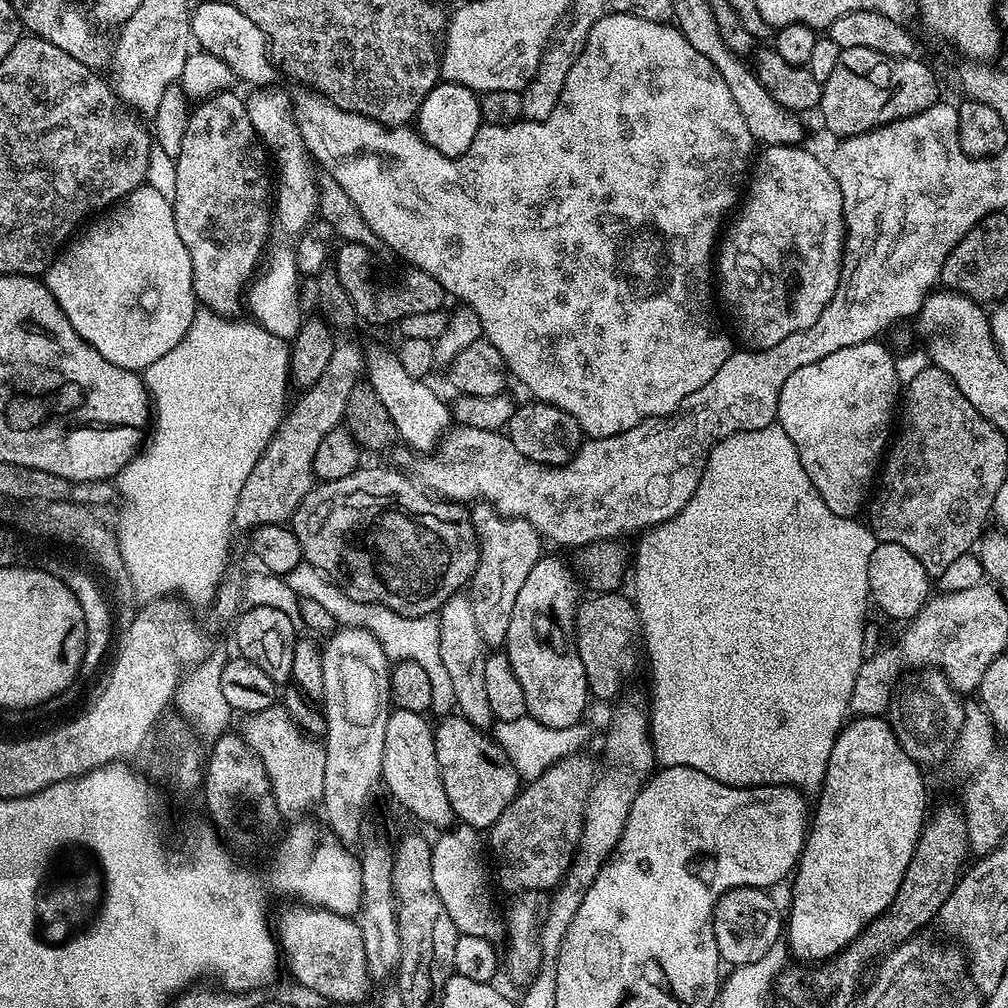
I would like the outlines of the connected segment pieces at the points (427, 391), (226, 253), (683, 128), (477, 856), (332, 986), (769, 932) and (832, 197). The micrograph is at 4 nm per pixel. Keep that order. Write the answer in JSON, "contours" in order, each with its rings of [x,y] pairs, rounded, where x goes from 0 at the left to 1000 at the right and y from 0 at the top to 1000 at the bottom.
{"contours":[[[[383,345],[366,350],[363,357],[363,377],[373,388],[375,395],[379,395],[387,415],[391,415],[393,431],[398,438],[402,437],[413,448],[421,448],[417,450],[428,449],[425,447],[438,439],[450,417],[445,402],[437,398],[436,391],[425,379],[416,373],[403,371],[396,352],[390,346],[389,349]]],[[[230,89],[215,91],[199,98],[189,108],[185,137],[181,137],[181,149],[173,159],[175,194],[171,198],[177,232],[185,248],[188,248],[195,299],[205,309],[227,315],[233,314],[237,311],[234,309],[240,306],[244,287],[263,257],[272,230],[272,175],[266,172],[268,159],[263,144],[248,121],[245,102],[232,92]]],[[[623,12],[621,14],[605,14],[604,16],[599,16],[593,22],[589,22],[589,30],[585,30],[577,54],[573,54],[569,65],[565,65],[565,73],[562,73],[562,85],[558,89],[556,99],[550,105],[546,117],[542,117],[541,119],[520,119],[519,121],[510,123],[480,123],[474,129],[470,141],[456,155],[439,155],[438,151],[431,149],[431,145],[427,145],[417,136],[417,132],[413,130],[412,126],[383,127],[367,117],[356,115],[355,113],[344,111],[335,105],[331,105],[328,101],[321,98],[320,95],[309,89],[302,89],[302,92],[298,96],[293,96],[292,114],[294,126],[302,134],[301,143],[310,152],[311,160],[318,168],[321,166],[325,170],[322,172],[328,178],[335,180],[339,185],[339,188],[343,188],[343,192],[349,197],[351,204],[359,212],[359,216],[363,216],[363,220],[369,225],[371,233],[384,245],[386,242],[395,253],[402,254],[409,261],[406,263],[410,267],[422,270],[434,277],[445,295],[453,294],[453,299],[467,305],[474,312],[474,315],[477,316],[479,336],[484,337],[498,351],[505,370],[511,376],[513,373],[532,392],[529,394],[535,400],[548,401],[550,404],[557,405],[562,411],[569,414],[575,420],[576,430],[582,431],[587,435],[593,433],[612,433],[629,423],[633,423],[638,417],[644,417],[650,413],[663,413],[675,404],[676,399],[680,395],[685,391],[688,391],[688,387],[700,383],[700,379],[704,379],[708,375],[708,371],[712,371],[716,359],[722,357],[724,352],[722,333],[714,326],[714,321],[710,318],[710,306],[706,303],[706,286],[708,290],[708,247],[711,245],[712,235],[715,233],[716,223],[719,221],[718,213],[722,209],[725,211],[735,197],[736,184],[739,182],[740,172],[743,170],[744,160],[747,158],[746,145],[748,146],[748,138],[744,133],[744,129],[741,128],[739,118],[733,112],[732,105],[729,104],[728,94],[724,93],[724,88],[720,85],[716,73],[696,54],[692,54],[692,50],[688,50],[688,46],[685,46],[685,42],[681,42],[681,38],[677,35],[675,29],[666,23],[660,22],[654,24],[653,22],[645,22],[632,16],[626,16]]],[[[455,816],[434,829],[436,831],[430,834],[428,847],[431,879],[453,926],[491,932],[495,923],[497,926],[498,913],[497,910],[495,913],[488,893],[475,824]]],[[[291,896],[291,901],[286,901],[282,906],[279,907],[275,913],[272,913],[272,925],[276,930],[277,939],[280,941],[280,948],[286,951],[286,960],[290,963],[290,968],[295,977],[300,979],[308,979],[315,984],[322,992],[322,994],[328,994],[329,992],[333,996],[357,996],[365,988],[365,979],[367,979],[367,973],[365,970],[365,958],[363,956],[363,938],[359,935],[359,923],[357,922],[356,916],[352,912],[346,911],[345,909],[336,905],[328,905],[322,901],[315,901],[313,899],[303,899],[301,896]]],[[[726,881],[714,888],[710,902],[706,908],[706,926],[712,935],[715,953],[726,955],[726,958],[746,958],[749,952],[754,952],[770,937],[770,932],[776,929],[776,905],[770,902],[768,894],[757,881]]],[[[768,144],[757,148],[759,151],[755,153],[754,160],[752,160],[752,155],[748,166],[745,168],[740,193],[729,211],[729,214],[731,213],[730,219],[726,223],[724,223],[725,221],[721,223],[720,229],[712,242],[712,286],[713,289],[714,286],[718,289],[718,298],[722,301],[722,306],[726,309],[727,315],[734,320],[735,335],[742,340],[739,342],[746,347],[767,345],[772,343],[772,339],[776,339],[776,335],[784,335],[784,331],[800,327],[810,318],[812,312],[815,312],[815,308],[819,308],[819,304],[827,296],[827,292],[833,283],[833,268],[837,261],[837,239],[839,237],[835,188],[831,188],[831,181],[827,181],[820,162],[816,158],[813,160],[808,152],[801,151],[799,147],[798,145]]]]}

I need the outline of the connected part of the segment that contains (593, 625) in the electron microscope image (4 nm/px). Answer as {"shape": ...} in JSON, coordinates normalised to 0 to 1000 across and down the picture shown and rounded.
{"shape":[[[596,588],[588,590],[587,595],[580,594],[571,607],[571,617],[569,620],[569,630],[571,632],[571,644],[574,653],[577,654],[578,665],[581,666],[584,688],[591,693],[603,694],[609,691],[619,681],[619,677],[624,673],[629,659],[627,641],[629,639],[629,623],[633,621],[628,596],[615,591],[616,588]]]}

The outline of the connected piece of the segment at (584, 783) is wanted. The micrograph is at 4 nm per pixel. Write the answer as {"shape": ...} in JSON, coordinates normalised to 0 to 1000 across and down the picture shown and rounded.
{"shape":[[[575,749],[561,750],[534,772],[523,775],[488,817],[488,845],[496,856],[496,873],[509,881],[509,886],[543,886],[563,867],[579,818],[579,795],[593,769],[590,756]]]}

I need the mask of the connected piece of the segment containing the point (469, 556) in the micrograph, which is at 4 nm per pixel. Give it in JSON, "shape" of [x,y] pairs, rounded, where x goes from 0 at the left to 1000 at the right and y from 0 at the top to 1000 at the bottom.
{"shape":[[[358,462],[354,464],[351,470],[347,470],[343,474],[314,479],[310,487],[304,490],[304,494],[300,494],[298,501],[294,503],[294,509],[290,511],[288,517],[288,524],[289,527],[293,528],[296,538],[300,542],[302,556],[310,560],[314,566],[320,568],[328,578],[336,582],[347,593],[357,598],[377,599],[396,610],[414,614],[417,611],[429,611],[436,608],[438,601],[443,597],[445,592],[455,588],[459,584],[456,582],[459,579],[461,582],[467,576],[476,557],[476,541],[473,521],[471,519],[468,521],[468,516],[464,513],[463,506],[460,505],[463,503],[459,499],[441,498],[439,495],[430,494],[412,475],[410,476],[404,476],[399,469],[392,468],[389,464]]]}

